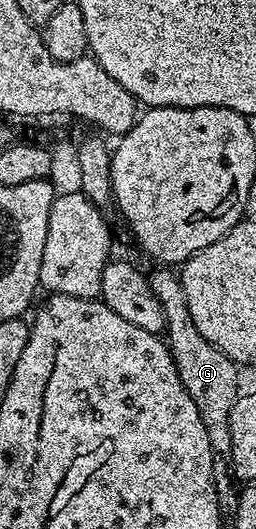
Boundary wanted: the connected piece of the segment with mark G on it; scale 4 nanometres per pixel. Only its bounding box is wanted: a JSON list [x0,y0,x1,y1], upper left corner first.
[150,270,240,454]

